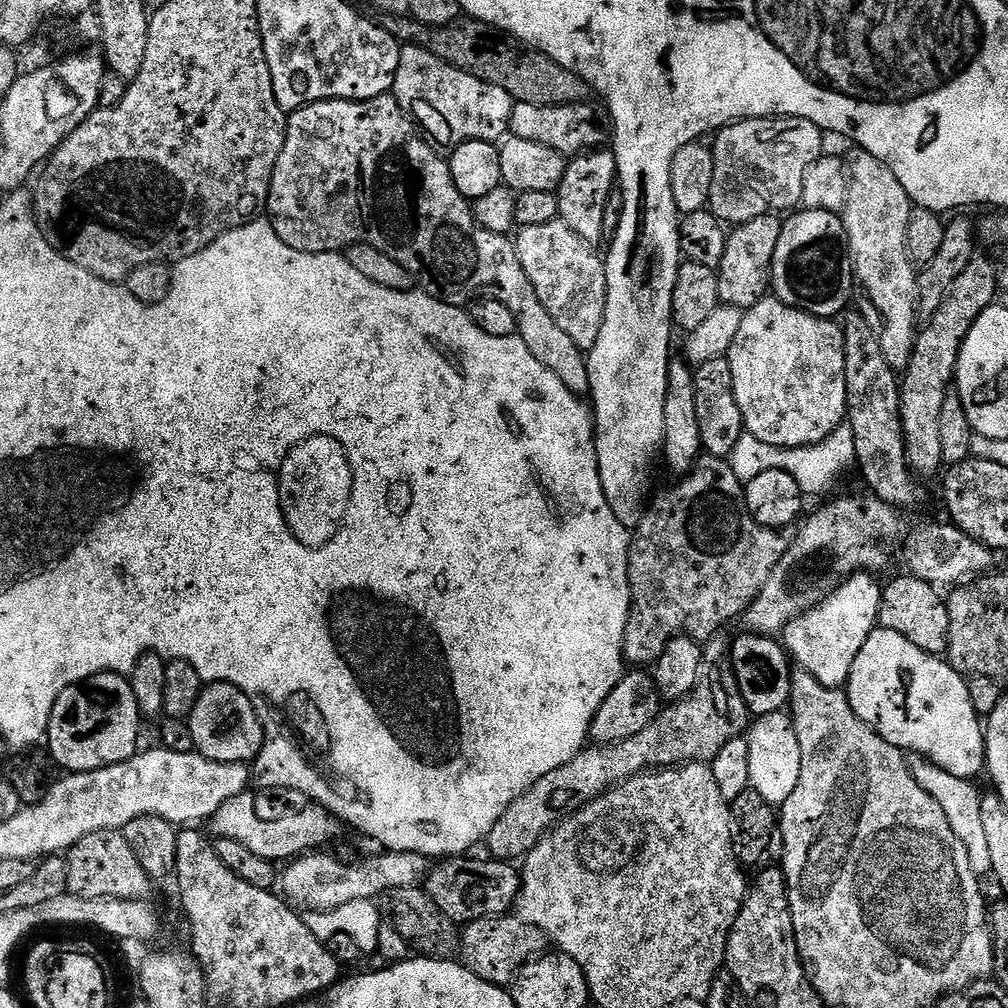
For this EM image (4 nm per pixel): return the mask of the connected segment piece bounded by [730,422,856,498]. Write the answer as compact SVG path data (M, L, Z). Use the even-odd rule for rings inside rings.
M848 423L839 424L833 432L822 442L812 444L809 448L775 448L758 438L745 434L738 438L730 457L734 474L743 485L749 484L758 474L766 474L766 470L782 470L798 482L805 497L820 496L823 492L831 490L839 480L840 475L856 464L856 451L854 450L854 432Z

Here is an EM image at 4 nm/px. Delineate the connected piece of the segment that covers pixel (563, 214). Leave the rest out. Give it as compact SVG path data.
M589 150L579 156L573 156L568 160L568 169L562 178L558 195L560 197L560 215L559 219L566 222L566 226L570 226L570 230L574 230L574 234L578 234L578 238L585 240L587 244L599 245L600 239L605 239L606 233L602 230L602 222L604 221L604 210L609 207L611 196L614 196L614 189L618 184L616 175L616 153L608 150Z

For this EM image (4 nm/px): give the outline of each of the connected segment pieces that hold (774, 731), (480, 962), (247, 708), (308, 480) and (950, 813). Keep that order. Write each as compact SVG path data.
M784 710L761 716L755 723L756 725L746 732L750 750L748 782L751 791L758 793L768 804L779 806L786 802L786 798L790 798L790 794L794 794L794 786L798 786L802 754L796 731L792 728L791 715Z
M515 915L487 916L481 920L473 920L463 929L458 940L458 952L462 963L475 976L491 984L508 986L516 979L516 973L529 960L539 957L545 951L546 937L540 929L523 924Z
M213 684L201 687L198 702L194 702L194 710L186 717L188 732L192 735L191 747L208 760L223 764L248 764L255 761L256 755L264 744L264 727L256 716L253 697L236 688L233 684Z
M329 436L303 440L280 463L278 487L280 508L293 536L307 548L326 546L340 531L352 503L352 467L348 455Z
M912 754L907 757L907 761L908 769L918 782L918 786L922 786L922 790L926 790L926 794L934 798L934 802L938 802L938 806L946 814L953 835L960 841L961 849L968 853L971 871L977 877L984 875L987 877L992 871L992 863L990 862L990 846L986 846L986 832L982 830L981 791L976 790L972 780L954 778L954 774L942 770L942 766L938 766L924 756Z

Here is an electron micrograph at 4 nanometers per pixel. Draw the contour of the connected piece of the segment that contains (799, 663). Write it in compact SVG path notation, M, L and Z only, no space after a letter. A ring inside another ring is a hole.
M852 576L799 620L792 620L782 633L782 644L797 669L809 672L827 688L843 689L866 638L878 626L882 588L868 576ZM784 639L784 640L783 640Z

